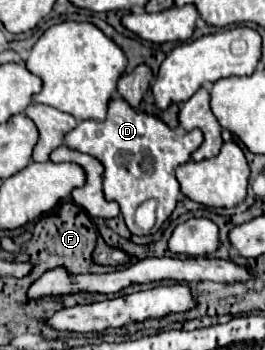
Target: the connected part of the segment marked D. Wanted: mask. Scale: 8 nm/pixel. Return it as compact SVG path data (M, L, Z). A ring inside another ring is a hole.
M112 98L108 104L108 118L104 122L98 120L82 120L74 130L64 136L64 144L72 150L86 152L98 158L104 164L104 196L106 200L114 200L120 204L120 214L126 220L126 226L132 234L142 234L142 230L134 224L134 210L144 200L154 198L158 202L156 216L158 228L172 214L176 202L180 200L180 186L174 178L174 168L188 162L190 154L202 144L202 132L180 132L168 128L160 118L130 108L130 104L122 98ZM118 152L128 152L130 160L126 164L116 162ZM146 154L152 156L152 170L142 168L142 160Z

